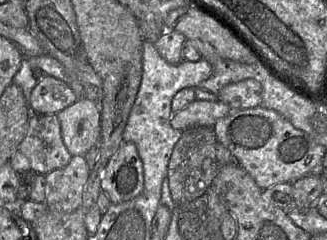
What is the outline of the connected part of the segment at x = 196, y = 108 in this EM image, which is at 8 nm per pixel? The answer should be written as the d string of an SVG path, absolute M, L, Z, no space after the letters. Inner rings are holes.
M194 100L182 110L173 114L170 124L179 131L192 127L212 127L220 118L225 117L231 108L220 100Z

